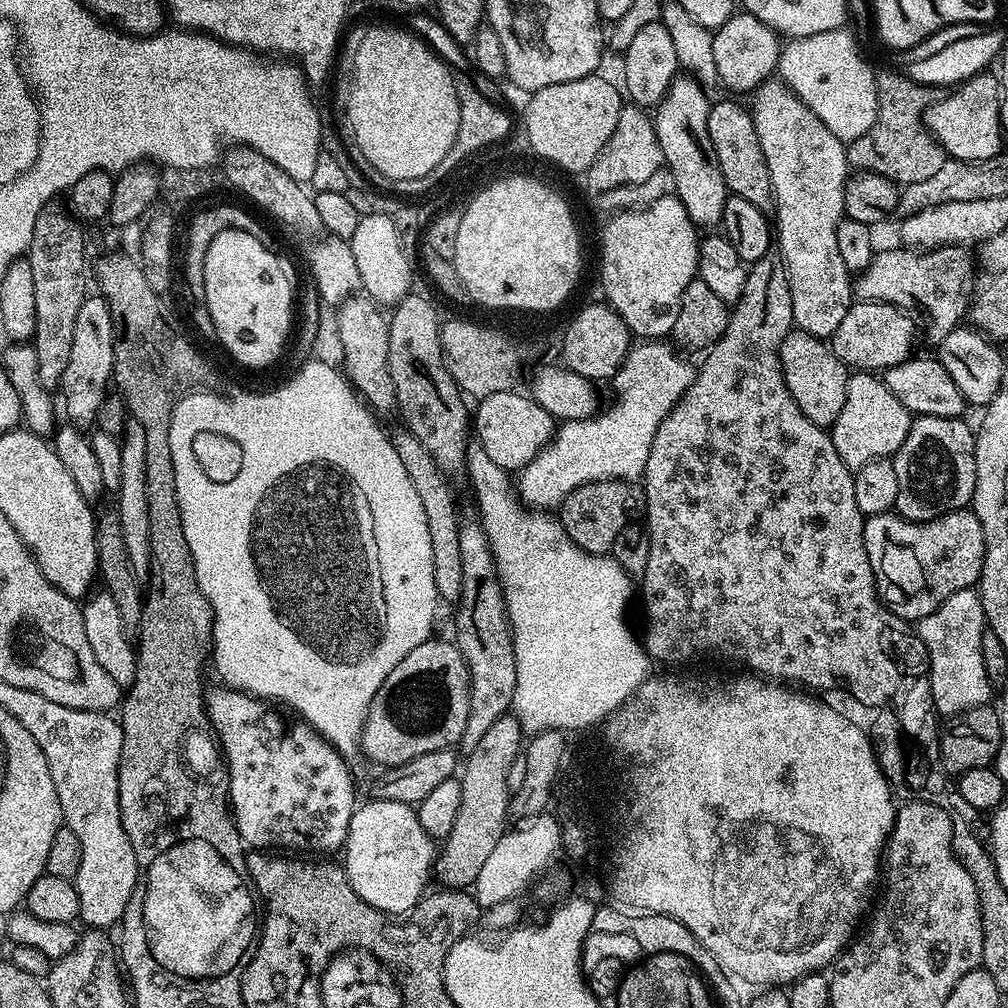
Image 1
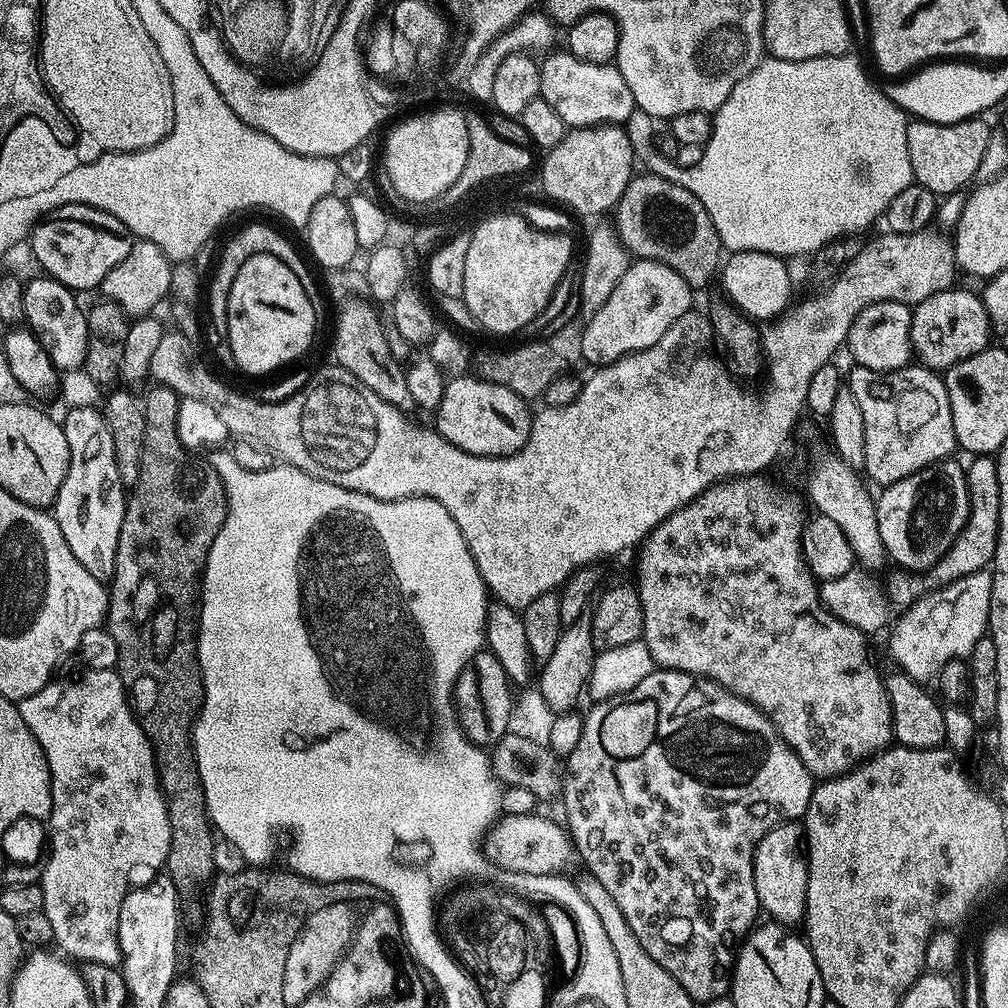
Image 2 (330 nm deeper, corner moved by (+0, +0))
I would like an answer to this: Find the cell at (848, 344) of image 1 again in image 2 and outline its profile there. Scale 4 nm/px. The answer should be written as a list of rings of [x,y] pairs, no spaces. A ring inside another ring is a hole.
[[[953,286],[944,292],[930,294],[930,298],[912,308],[912,350],[915,359],[926,368],[947,370],[978,354],[983,348],[989,347],[988,332],[990,325],[984,301],[966,287]]]

